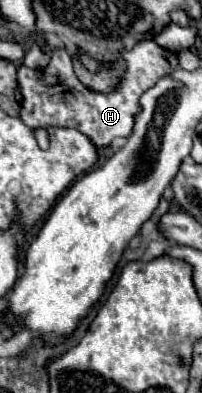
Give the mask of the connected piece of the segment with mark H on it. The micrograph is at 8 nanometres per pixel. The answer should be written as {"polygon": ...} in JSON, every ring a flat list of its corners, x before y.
{"polygon":[[143,40,133,50,123,52,127,62,127,74,123,82,111,94,99,94,85,88,73,72,71,56,65,48,53,48,53,58,43,70,31,70,19,66,19,88,23,94,23,110,21,120,29,126,63,126,63,128,77,128,85,132,97,148,109,146,113,138,127,138,133,130,135,116,139,112,139,98,145,90,157,84,163,76,173,74,179,68,179,58,173,52,157,46,153,40]]}

